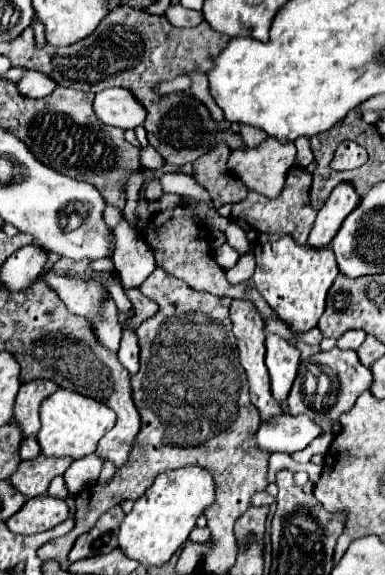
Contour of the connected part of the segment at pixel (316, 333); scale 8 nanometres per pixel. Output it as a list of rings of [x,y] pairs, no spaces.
[[[310,328],[308,332],[300,332],[298,340],[302,340],[304,344],[310,344],[310,346],[318,346],[320,340],[322,340],[322,334],[318,328]]]

